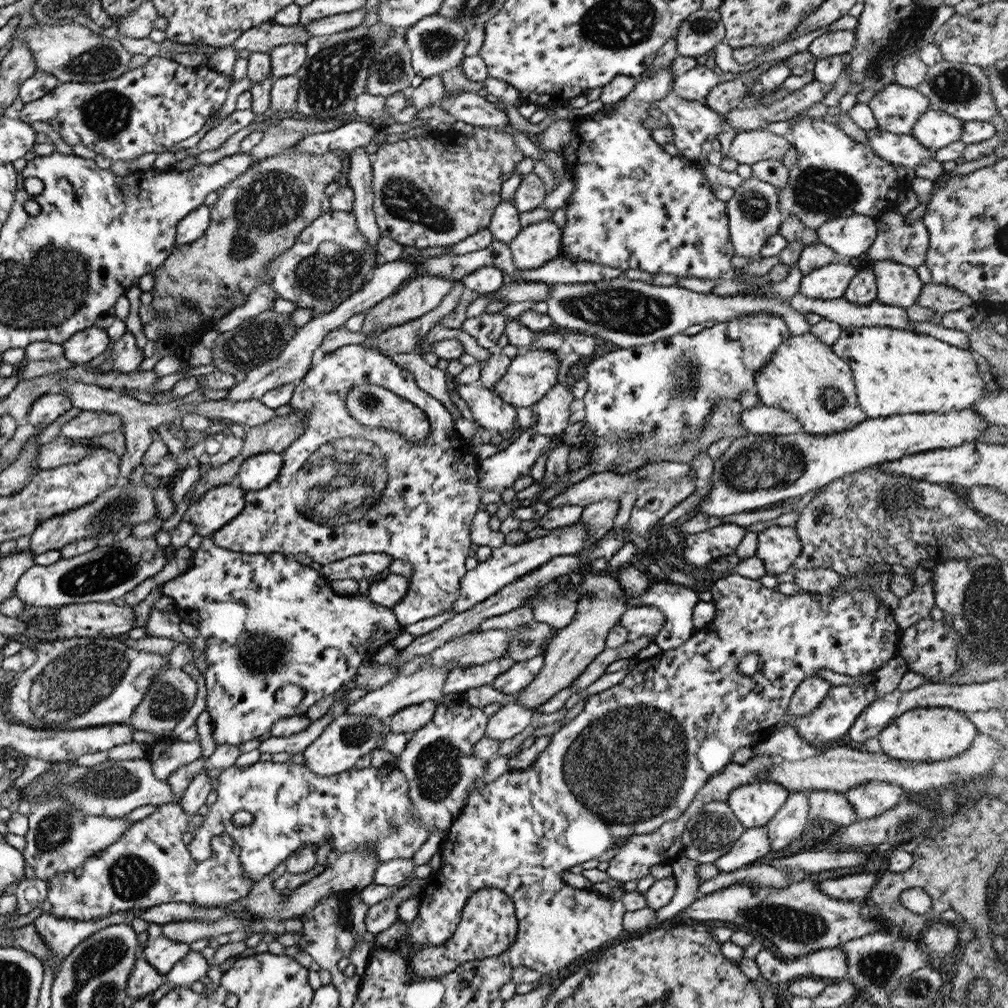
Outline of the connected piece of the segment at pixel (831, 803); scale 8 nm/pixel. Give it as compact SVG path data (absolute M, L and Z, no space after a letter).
M809 791L808 793L808 824L812 820L823 818L835 825L849 826L858 820L855 809L849 804L845 795L835 791Z

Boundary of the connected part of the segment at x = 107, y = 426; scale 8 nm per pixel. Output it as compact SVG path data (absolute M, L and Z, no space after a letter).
M81 411L65 422L58 431L65 438L91 438L110 432L122 432L124 424L119 416L95 411Z

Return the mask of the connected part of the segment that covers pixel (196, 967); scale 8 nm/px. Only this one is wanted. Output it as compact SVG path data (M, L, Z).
M189 951L167 972L163 979L175 987L189 988L193 982L201 980L201 977L206 977L206 972L209 969L208 964L200 952Z

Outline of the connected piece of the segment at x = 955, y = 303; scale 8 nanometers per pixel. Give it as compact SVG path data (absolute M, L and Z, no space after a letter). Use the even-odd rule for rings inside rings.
M931 282L922 286L916 303L934 310L935 313L944 313L961 310L963 306L969 306L973 301L953 288Z

